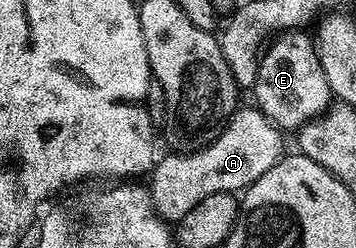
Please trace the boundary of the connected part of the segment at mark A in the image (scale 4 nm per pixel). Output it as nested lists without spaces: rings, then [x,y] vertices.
[[[242,107],[225,122],[221,132],[210,139],[215,141],[207,140],[203,149],[170,153],[163,161],[161,158],[152,170],[152,196],[159,216],[165,217],[167,222],[177,223],[196,207],[196,203],[200,203],[200,199],[208,199],[208,195],[237,194],[249,189],[264,171],[271,169],[284,156],[282,137],[283,130],[273,125],[261,109]]]

